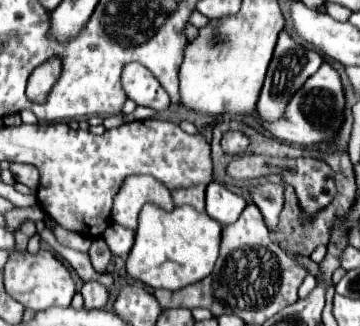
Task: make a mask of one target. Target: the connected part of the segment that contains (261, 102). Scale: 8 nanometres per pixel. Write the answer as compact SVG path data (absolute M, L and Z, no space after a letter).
M286 31L280 33L278 37L278 43L276 43L276 49L274 49L274 55L272 55L272 61L270 61L270 67L268 67L268 73L266 73L266 81L264 81L264 87L260 91L260 99L258 99L258 113L262 117L266 117L268 121L274 121L278 117L282 117L284 113L284 103L304 85L304 81L322 65L322 57L316 53L316 51L308 51L304 49L302 45L298 45Z

